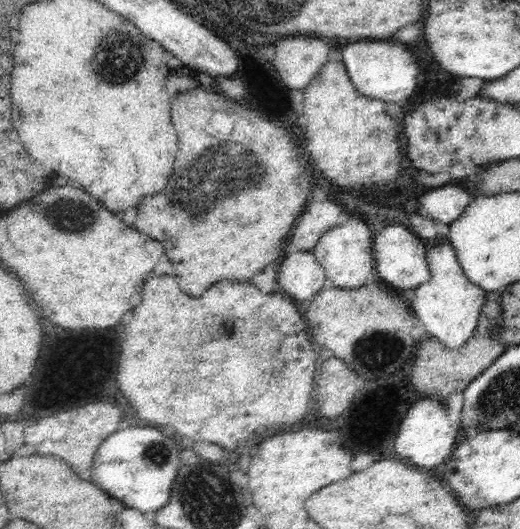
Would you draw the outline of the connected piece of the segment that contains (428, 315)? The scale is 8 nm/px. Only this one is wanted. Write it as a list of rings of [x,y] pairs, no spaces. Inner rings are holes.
[[[446,239],[429,247],[426,256],[430,277],[414,289],[415,298],[409,302],[409,307],[413,307],[413,313],[425,325],[428,336],[438,339],[447,349],[459,349],[463,343],[467,343],[467,339],[473,337],[477,329],[487,292],[469,281],[453,246]]]

